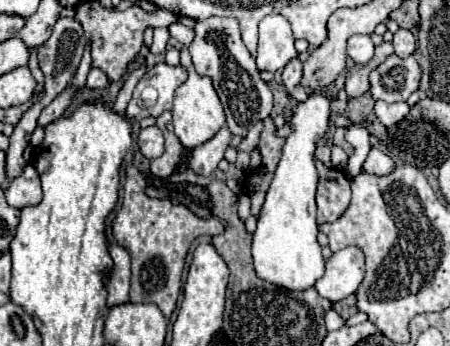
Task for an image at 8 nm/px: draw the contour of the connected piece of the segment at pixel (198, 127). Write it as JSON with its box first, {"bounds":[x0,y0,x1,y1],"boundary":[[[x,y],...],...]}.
{"bounds":[172,47,226,149],"boundary":[[[182,47],[180,63],[188,69],[188,79],[184,85],[178,87],[176,97],[174,97],[174,107],[172,107],[174,133],[186,149],[194,149],[194,147],[210,141],[226,125],[226,119],[224,119],[224,109],[220,105],[220,99],[212,87],[212,81],[208,77],[198,77],[198,73],[194,73],[188,47]]]}

